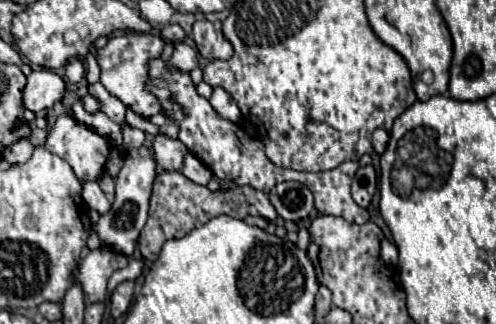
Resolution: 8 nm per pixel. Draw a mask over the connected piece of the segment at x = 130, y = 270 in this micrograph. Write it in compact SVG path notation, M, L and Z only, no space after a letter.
M131 258L128 265L118 271L115 271L110 277L107 284L107 292L110 296L117 285L126 280L134 280L143 272L143 262L141 259Z

